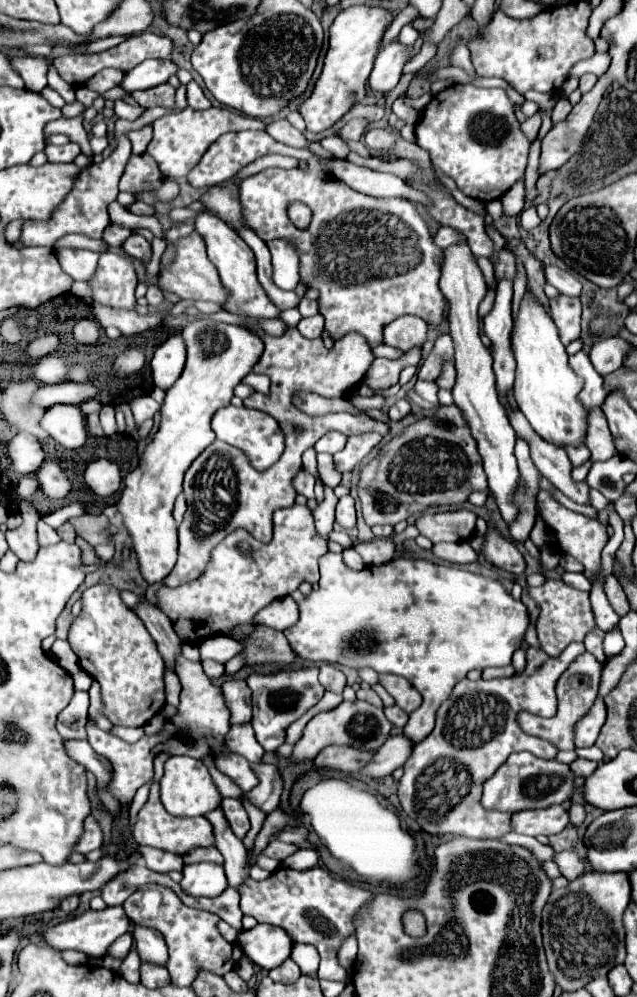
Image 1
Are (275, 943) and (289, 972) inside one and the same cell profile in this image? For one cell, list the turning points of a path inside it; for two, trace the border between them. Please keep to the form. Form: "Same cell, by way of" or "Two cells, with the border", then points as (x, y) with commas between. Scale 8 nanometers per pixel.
Two cells, with the border (269, 971), (271, 971), (273, 968), (276, 968), (277, 966), (282, 965), (282, 963), (285, 960), (287, 960), (287, 958), (290, 957)

